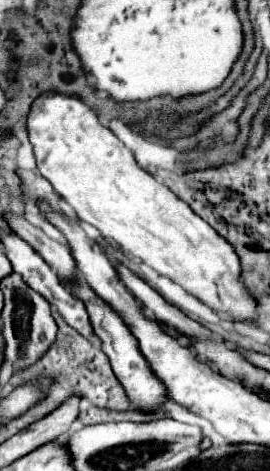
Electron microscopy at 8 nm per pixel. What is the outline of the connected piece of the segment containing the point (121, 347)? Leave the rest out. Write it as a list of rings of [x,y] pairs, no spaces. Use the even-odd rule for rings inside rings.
[[[75,286],[73,294],[77,294],[79,300],[83,300],[83,304],[87,306],[93,332],[101,340],[101,348],[109,356],[113,372],[117,374],[119,382],[125,386],[125,392],[127,392],[129,400],[135,402],[137,408],[143,410],[143,412],[151,412],[153,408],[157,408],[161,398],[165,396],[165,388],[161,386],[161,382],[157,382],[157,378],[149,370],[145,358],[141,358],[141,352],[137,350],[137,340],[133,338],[133,334],[129,334],[129,330],[121,322],[119,314],[113,314],[113,310],[109,310],[109,306],[105,302],[101,302],[101,298],[97,298],[97,294],[89,286]]]

